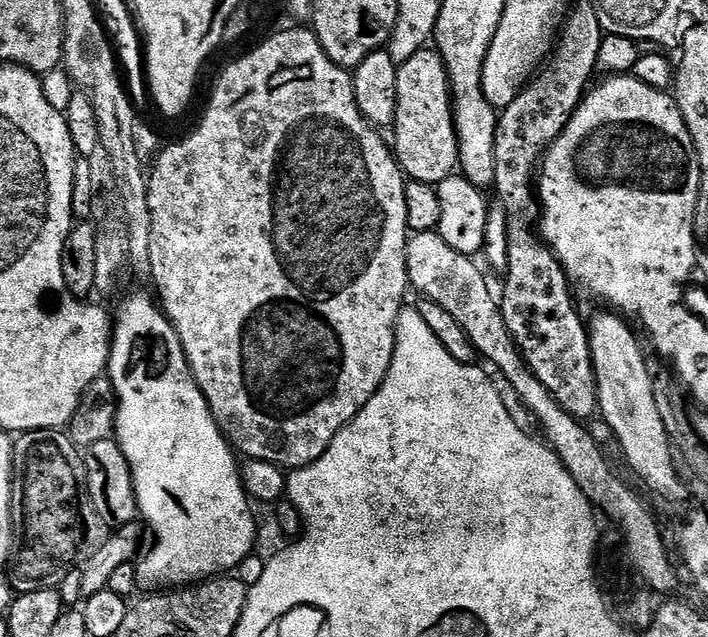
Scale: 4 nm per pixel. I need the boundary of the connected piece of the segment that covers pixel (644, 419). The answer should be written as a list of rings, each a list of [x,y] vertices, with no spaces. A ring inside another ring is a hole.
[[[600,310],[596,317],[591,321],[587,321],[586,327],[588,330],[588,341],[590,342],[590,354],[592,355],[592,365],[594,366],[594,374],[596,375],[596,385],[598,386],[598,412],[602,417],[604,415],[604,420],[608,423],[608,428],[610,431],[616,435],[616,440],[620,443],[620,452],[624,455],[624,460],[628,463],[628,468],[653,492],[656,496],[661,496],[664,500],[680,500],[684,496],[684,484],[680,481],[680,476],[676,473],[676,468],[678,470],[677,461],[674,459],[674,449],[671,442],[667,438],[666,427],[662,424],[661,415],[658,414],[657,403],[654,402],[653,387],[651,386],[651,380],[649,371],[647,369],[648,356],[644,352],[644,348],[640,345],[640,340],[638,337],[632,333],[633,325],[629,323],[623,315],[617,314],[612,310]]]

